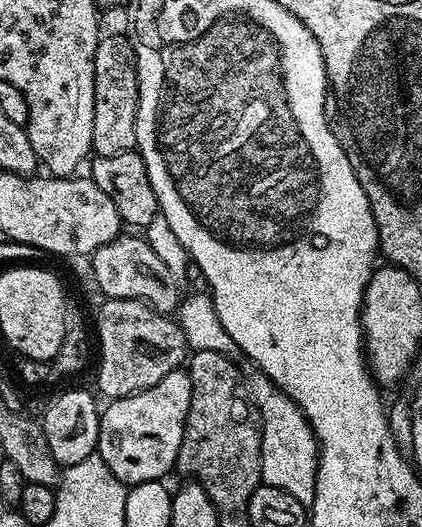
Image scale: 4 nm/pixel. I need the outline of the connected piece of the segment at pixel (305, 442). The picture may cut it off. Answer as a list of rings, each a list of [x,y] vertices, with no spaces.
[[[257,372],[254,375],[253,379],[248,379],[247,385],[261,428],[261,481],[267,486],[283,488],[283,492],[291,492],[295,500],[307,508],[312,507],[319,449],[317,437],[297,403],[292,402],[264,374]]]

